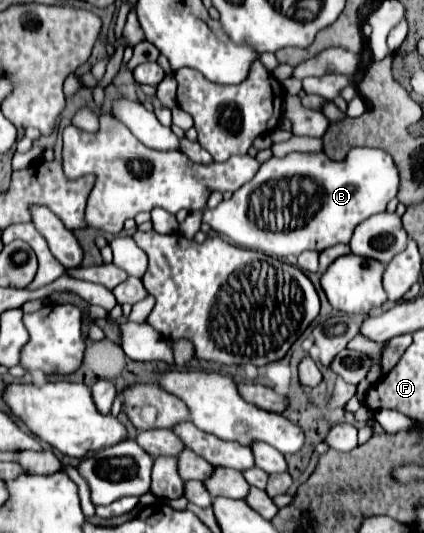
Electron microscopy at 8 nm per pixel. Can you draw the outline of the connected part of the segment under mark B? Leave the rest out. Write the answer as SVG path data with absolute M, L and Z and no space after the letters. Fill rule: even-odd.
M353 147L343 161L331 161L325 153L289 153L287 157L271 157L265 161L257 175L239 187L229 199L223 199L215 209L205 209L203 221L211 225L221 237L237 247L247 247L261 251L269 257L287 257L299 255L305 249L327 249L335 243L349 243L353 229L367 217L385 211L387 203L397 195L399 175L393 159L371 147ZM287 177L303 177L317 183L315 199L299 199L299 223L291 231L263 231L253 221L249 221L249 197L251 193L265 185L267 181L279 181Z

